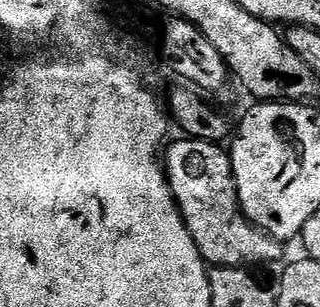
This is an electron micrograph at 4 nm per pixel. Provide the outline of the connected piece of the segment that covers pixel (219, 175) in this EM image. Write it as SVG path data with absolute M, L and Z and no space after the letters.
M179 139L183 140L165 148L167 185L201 258L216 268L271 264L281 259L284 245L253 227L239 209L228 149L214 140Z

